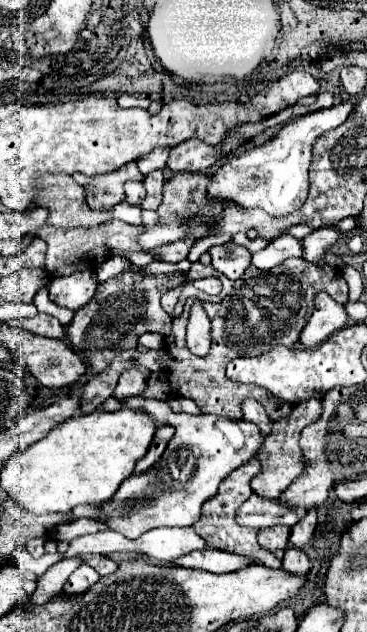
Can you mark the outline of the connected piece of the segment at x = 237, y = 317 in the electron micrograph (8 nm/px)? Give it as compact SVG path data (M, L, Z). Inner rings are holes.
M302 258L284 260L280 266L272 268L270 272L258 270L256 266L250 264L242 274L242 278L234 282L234 290L228 298L224 298L218 304L202 302L212 326L210 328L212 348L202 358L194 356L186 346L186 324L190 316L190 306L196 302L196 298L188 298L184 304L182 316L172 318L172 332L164 338L164 350L172 358L172 364L164 372L170 382L170 392L174 396L194 400L204 414L216 414L216 416L240 420L242 402L246 398L254 398L266 408L270 420L288 416L290 410L280 410L278 406L278 404L284 404L284 400L278 400L276 396L268 394L264 388L228 380L224 370L226 370L226 364L234 358L258 356L264 350L270 350L274 346L294 348L304 324L312 316L314 296L320 290L328 292L338 304L348 302L348 284L340 268L334 268L328 264L310 264Z

